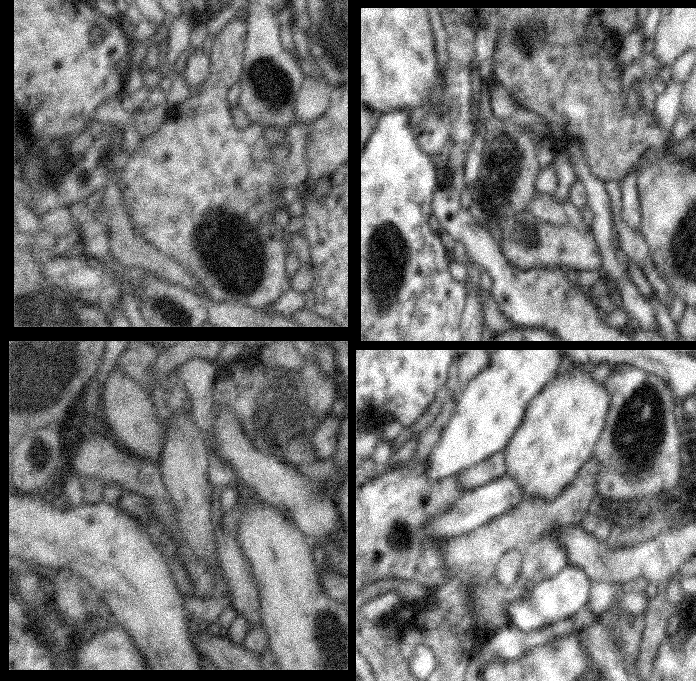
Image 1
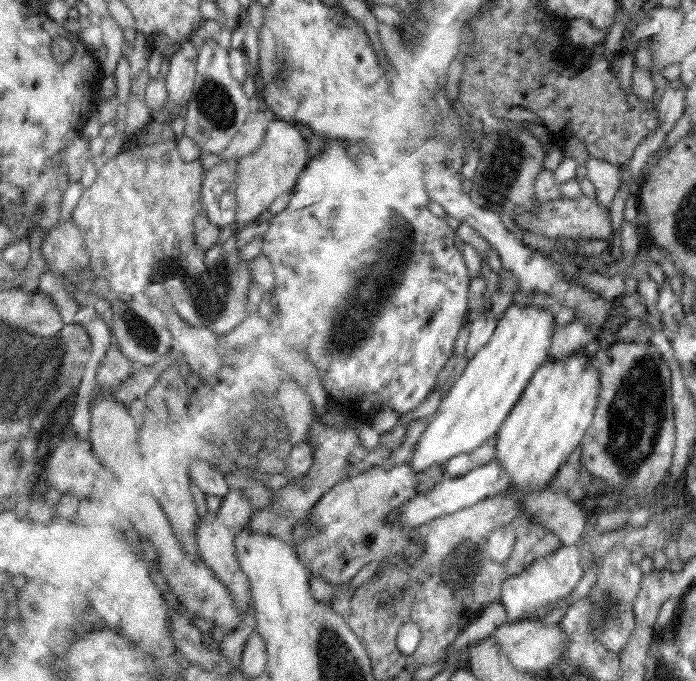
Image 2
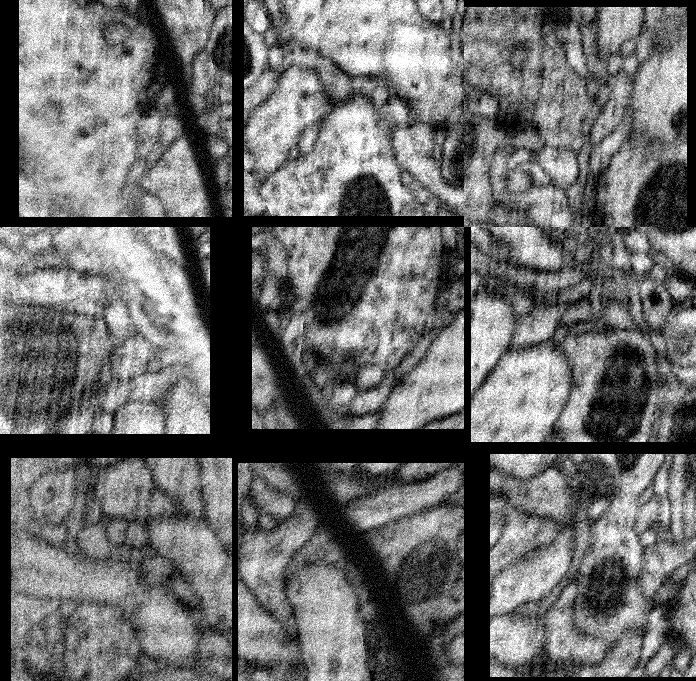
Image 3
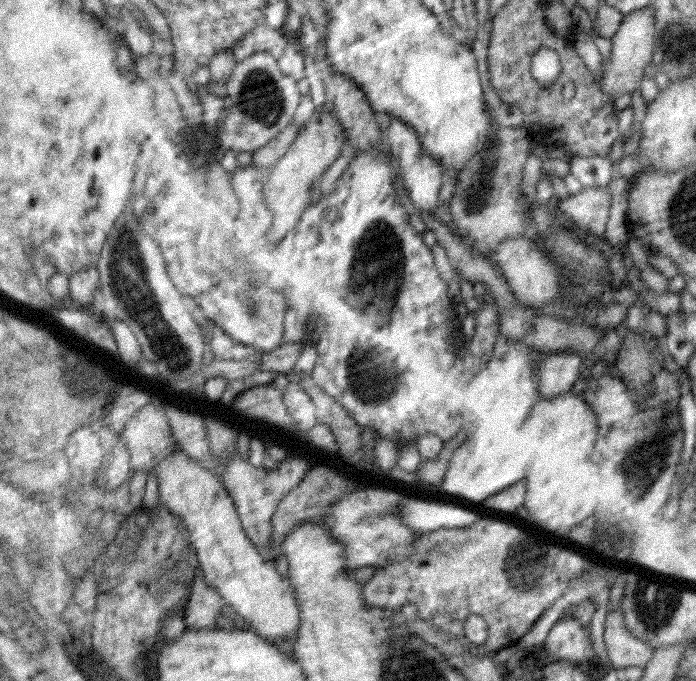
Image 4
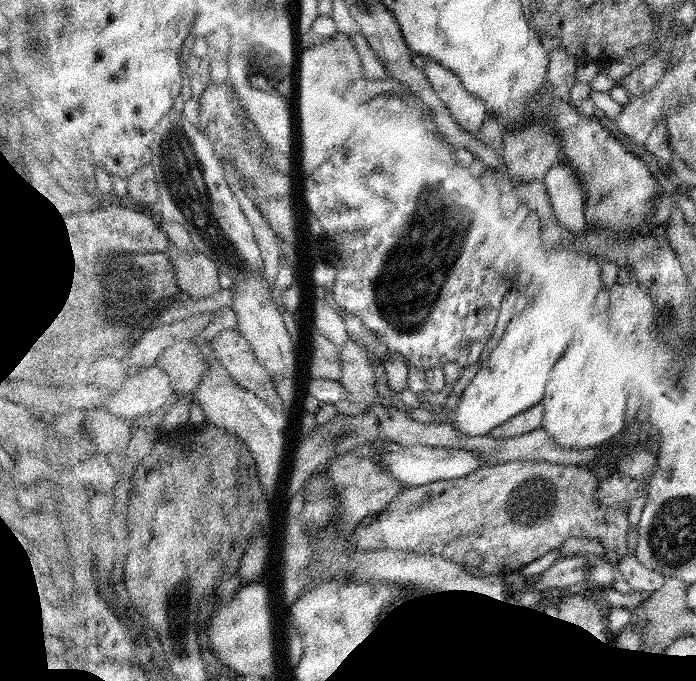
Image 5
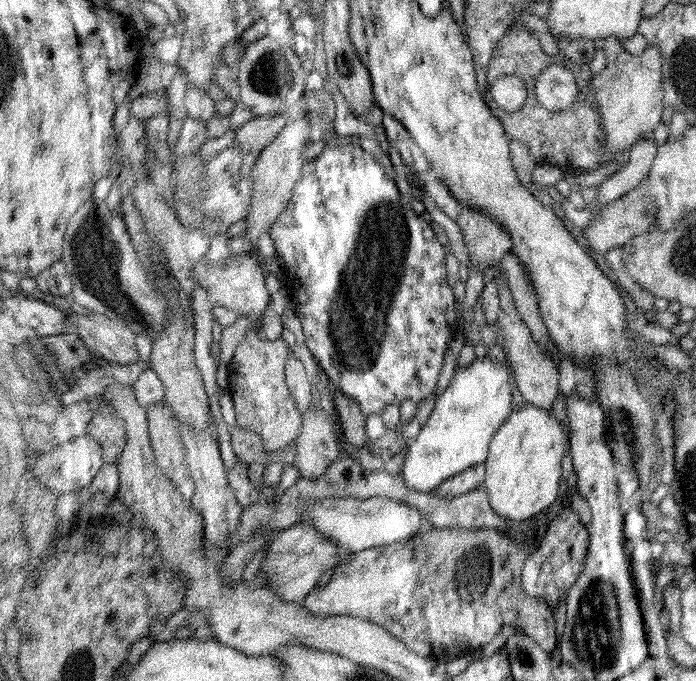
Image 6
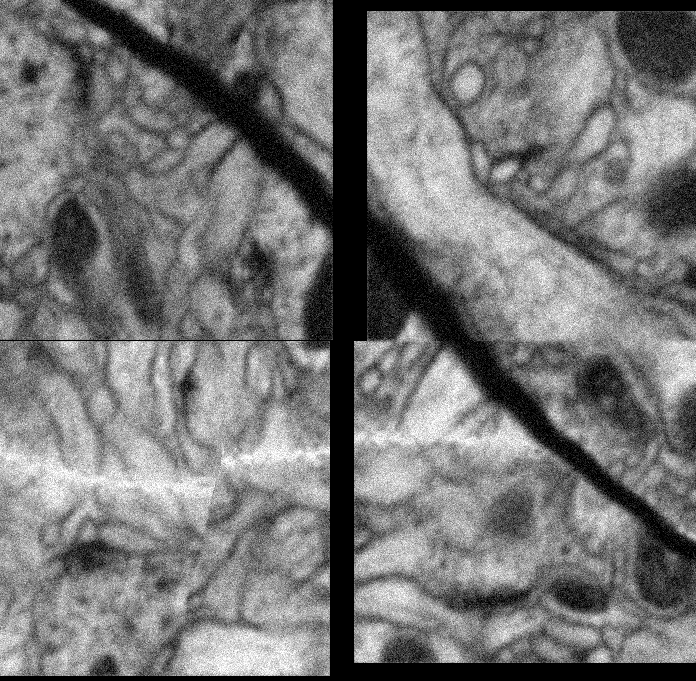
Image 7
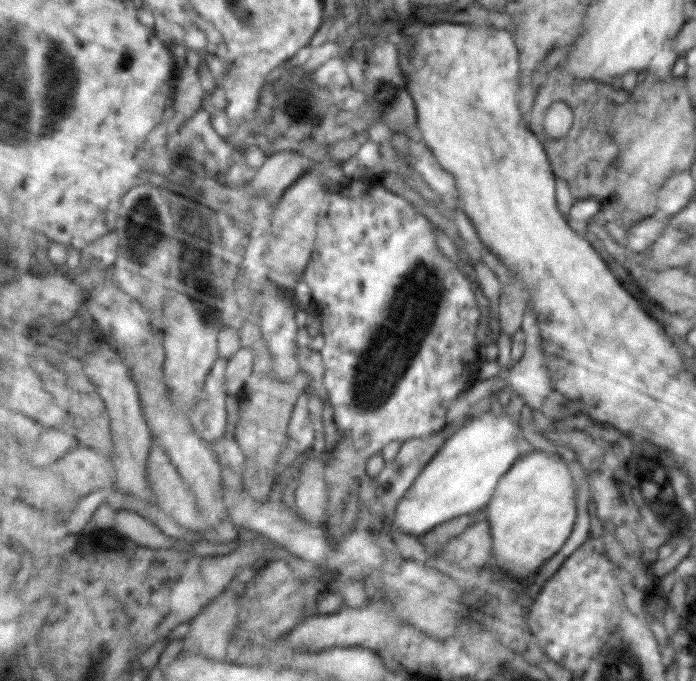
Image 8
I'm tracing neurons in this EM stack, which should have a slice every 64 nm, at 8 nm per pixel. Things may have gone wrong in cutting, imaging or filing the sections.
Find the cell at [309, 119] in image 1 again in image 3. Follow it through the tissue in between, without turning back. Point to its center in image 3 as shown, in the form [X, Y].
[264, 88]

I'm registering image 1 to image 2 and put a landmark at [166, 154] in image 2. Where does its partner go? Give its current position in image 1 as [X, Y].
[217, 124]

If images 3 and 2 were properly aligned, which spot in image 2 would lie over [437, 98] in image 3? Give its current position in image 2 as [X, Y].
[461, 140]

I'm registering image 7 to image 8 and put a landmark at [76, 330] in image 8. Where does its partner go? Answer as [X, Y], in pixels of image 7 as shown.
[14, 347]

